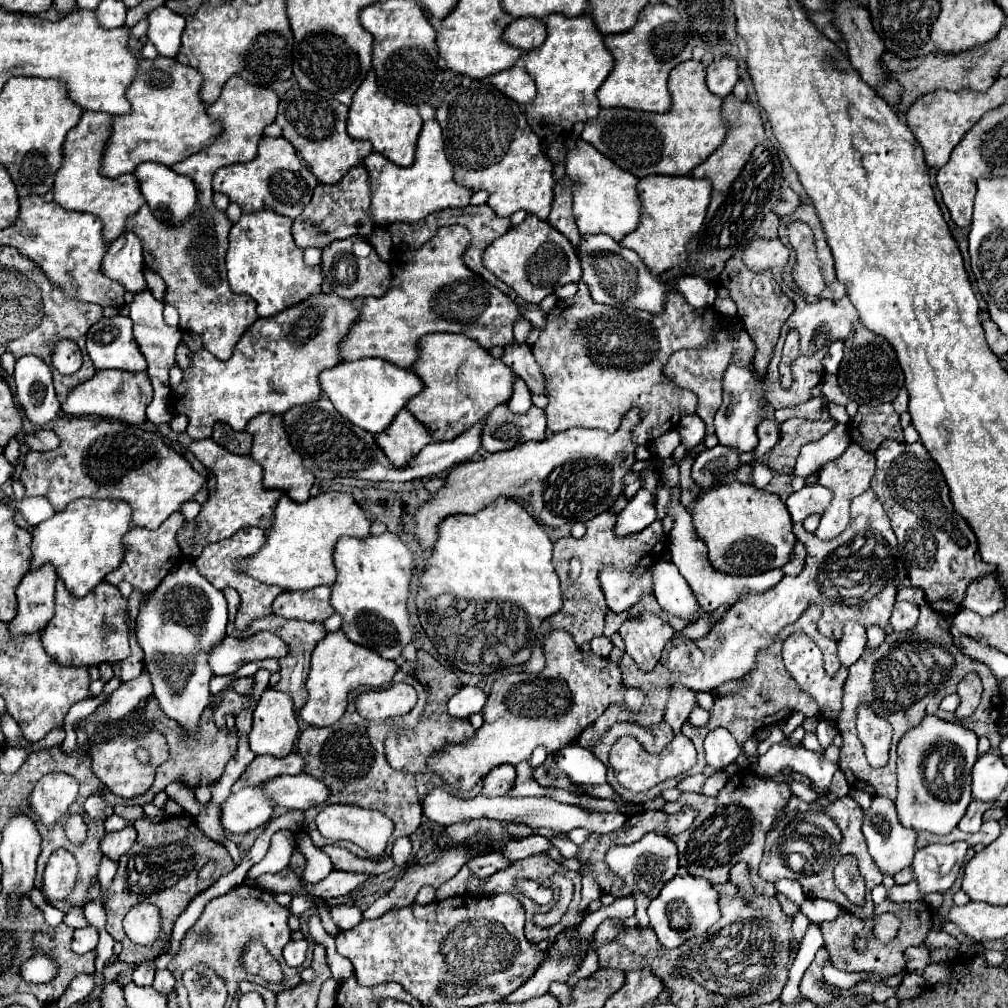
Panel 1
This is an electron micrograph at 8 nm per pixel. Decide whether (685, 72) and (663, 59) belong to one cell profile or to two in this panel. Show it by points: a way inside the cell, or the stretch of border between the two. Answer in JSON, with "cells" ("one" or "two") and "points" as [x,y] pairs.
{"cells":"two","points":[[601,108],[619,107],[657,114],[667,113],[672,106],[672,96],[667,86],[670,71],[675,69],[676,65],[693,58]]}

